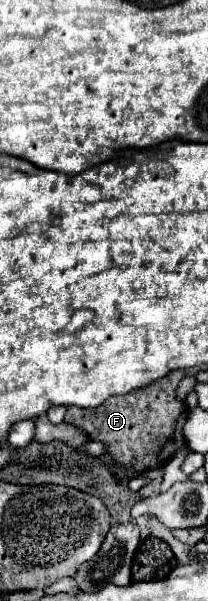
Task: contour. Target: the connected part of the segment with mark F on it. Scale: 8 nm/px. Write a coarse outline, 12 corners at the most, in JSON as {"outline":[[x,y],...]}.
{"outline":[[183,371],[67,407],[65,421],[135,471],[185,445],[187,411],[175,399]]}

